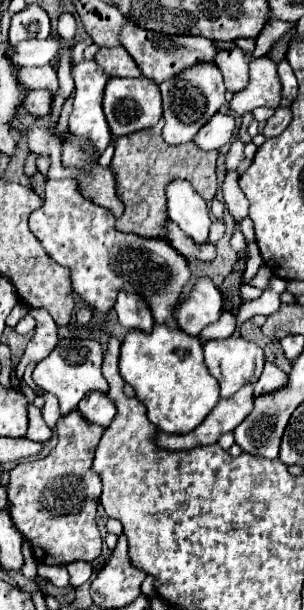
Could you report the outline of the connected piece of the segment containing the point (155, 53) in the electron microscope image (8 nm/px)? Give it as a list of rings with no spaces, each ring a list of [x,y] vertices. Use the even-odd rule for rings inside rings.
[[[126,20],[120,30],[120,44],[128,50],[128,54],[134,58],[142,74],[156,84],[160,84],[166,78],[172,78],[174,74],[182,72],[188,66],[194,66],[198,62],[212,62],[216,54],[216,46],[208,38],[198,36],[164,36],[164,32],[148,32],[144,28],[136,28],[132,20]]]

